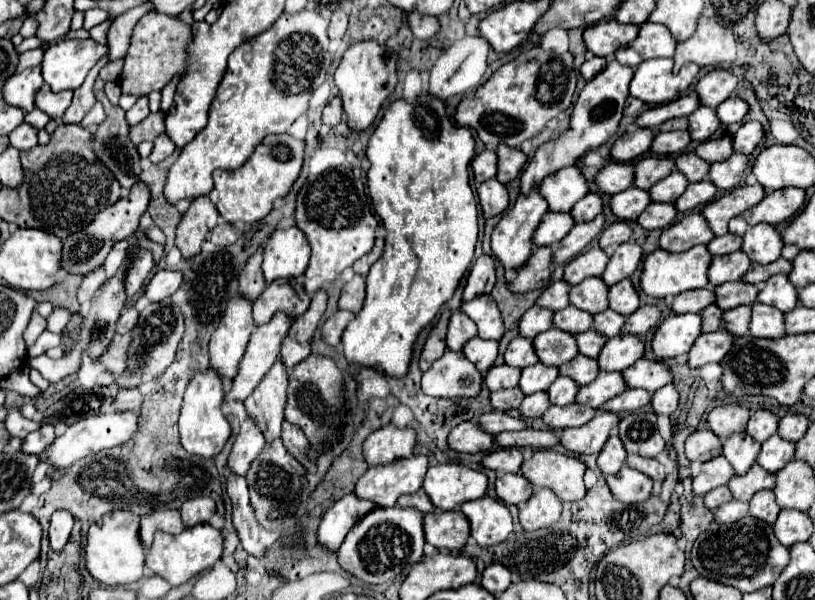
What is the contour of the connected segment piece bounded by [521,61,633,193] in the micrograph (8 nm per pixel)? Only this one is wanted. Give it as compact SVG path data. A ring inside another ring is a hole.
M609 61L607 67L585 83L583 91L579 93L579 101L571 113L569 129L563 131L559 137L545 141L537 151L527 169L521 175L521 191L529 193L531 185L539 183L545 175L565 167L575 165L587 151L601 147L609 137L613 137L619 129L619 121L623 117L623 105L629 97L629 81L633 79L633 69L619 65L617 61Z

